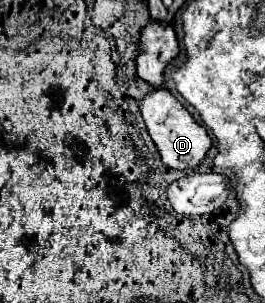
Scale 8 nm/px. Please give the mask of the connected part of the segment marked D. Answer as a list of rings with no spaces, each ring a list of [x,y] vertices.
[[[153,89],[139,105],[141,115],[145,119],[145,125],[149,129],[149,135],[153,143],[157,145],[161,159],[167,167],[179,169],[179,171],[195,171],[203,159],[207,157],[207,151],[211,149],[211,139],[201,127],[193,115],[167,91],[167,89]]]

